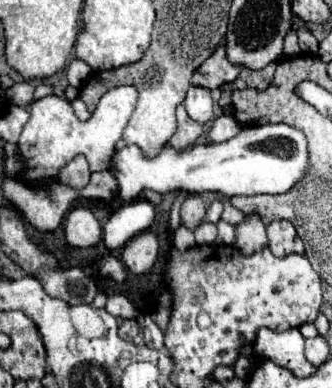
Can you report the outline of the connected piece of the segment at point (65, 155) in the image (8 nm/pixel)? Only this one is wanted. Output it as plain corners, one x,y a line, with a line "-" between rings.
131,84
115,86
109,92
105,92
91,118
85,122
81,122
73,114
69,100
63,100
55,94
35,100
31,106
31,118
25,124
19,140
19,150
25,160
25,170
21,172
19,178
23,182
37,182
37,180
53,182
57,178
59,168
63,168
79,154
86,157
92,173
102,171
114,154
115,145
122,136
123,128
131,118
131,112
137,104
137,96
139,92

